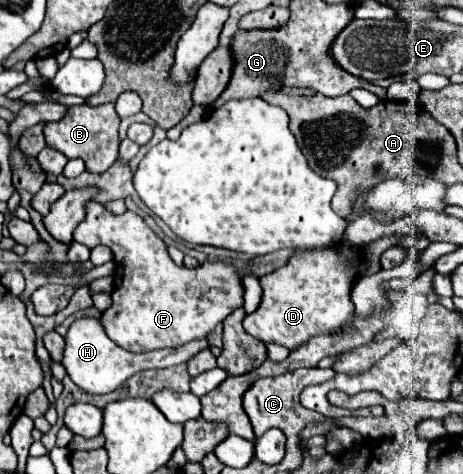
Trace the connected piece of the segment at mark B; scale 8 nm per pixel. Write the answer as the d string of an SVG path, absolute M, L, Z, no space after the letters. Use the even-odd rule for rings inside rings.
M104 103L98 107L92 105L72 105L68 107L66 115L58 121L46 121L44 123L44 137L46 143L58 151L62 151L68 159L80 157L86 161L86 169L92 173L106 171L118 155L118 125L120 117L114 109L114 103Z

